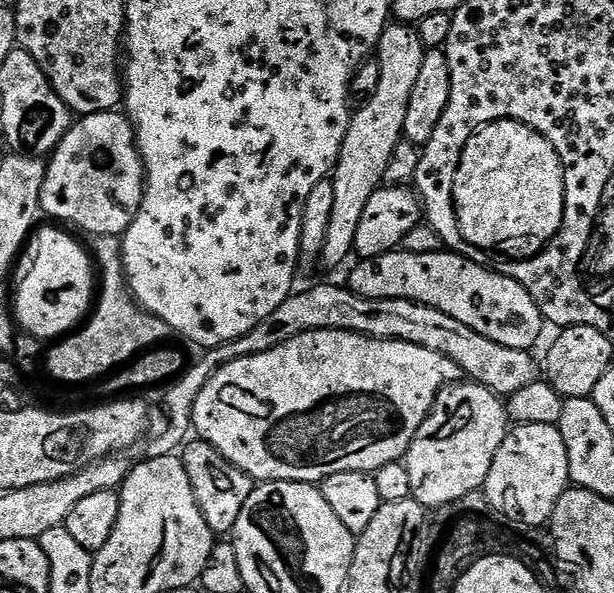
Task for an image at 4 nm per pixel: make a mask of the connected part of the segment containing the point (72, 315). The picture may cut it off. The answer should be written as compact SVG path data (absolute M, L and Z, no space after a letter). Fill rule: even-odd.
M42 229L34 237L36 258L16 289L16 321L25 334L37 339L60 339L73 332L93 308L94 261L70 234Z

